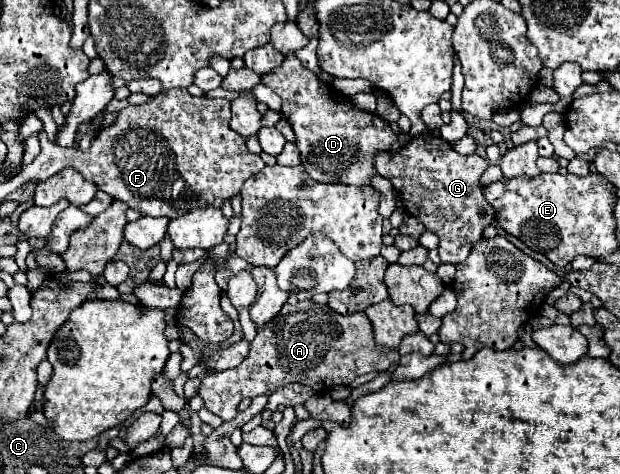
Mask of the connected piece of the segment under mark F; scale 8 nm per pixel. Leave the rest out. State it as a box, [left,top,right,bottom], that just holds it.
[20,88,264,218]

